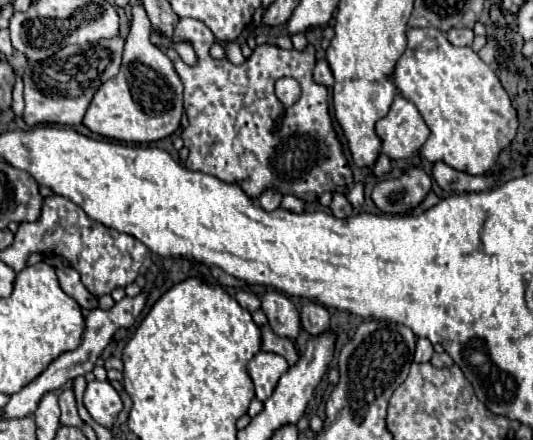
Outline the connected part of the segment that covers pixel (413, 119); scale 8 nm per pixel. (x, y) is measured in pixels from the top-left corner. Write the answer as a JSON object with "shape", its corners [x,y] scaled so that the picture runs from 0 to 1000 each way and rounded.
{"shape":[[[747,211],[728,261],[705,280],[705,302],[717,316],[717,348],[747,366],[780,352],[803,316],[807,293],[784,248]]]}

